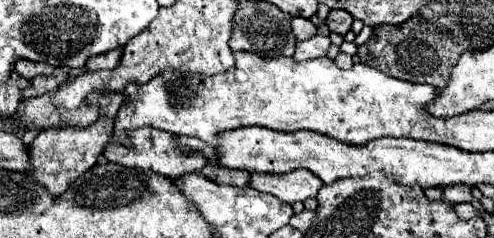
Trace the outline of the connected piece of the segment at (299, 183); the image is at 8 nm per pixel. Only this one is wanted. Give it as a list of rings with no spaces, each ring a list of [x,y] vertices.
[[[293,170],[289,174],[255,174],[251,176],[251,186],[293,204],[297,200],[303,202],[307,198],[315,198],[323,180],[311,172]]]

